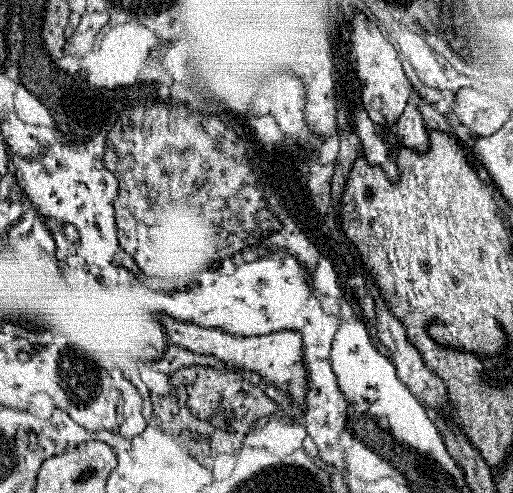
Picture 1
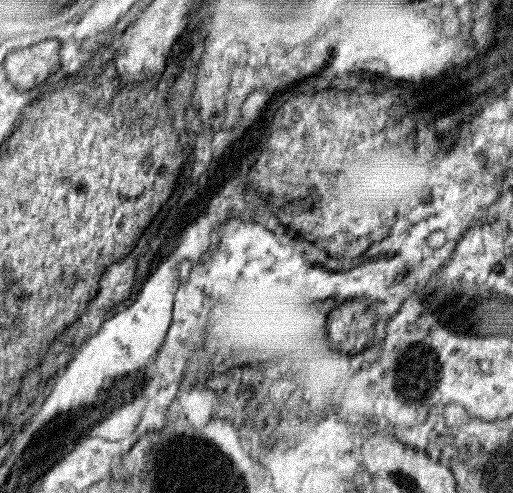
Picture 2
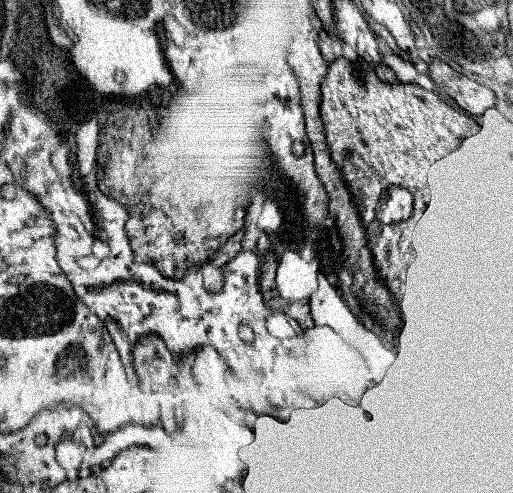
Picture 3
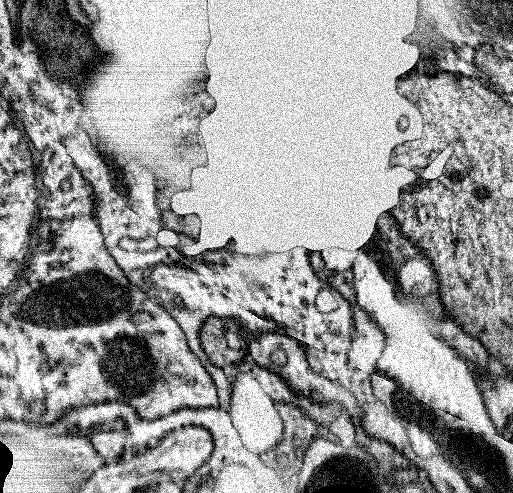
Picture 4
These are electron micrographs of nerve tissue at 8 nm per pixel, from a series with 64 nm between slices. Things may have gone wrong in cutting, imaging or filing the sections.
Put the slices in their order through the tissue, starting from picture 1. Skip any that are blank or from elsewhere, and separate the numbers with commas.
1, 2, 4, 3

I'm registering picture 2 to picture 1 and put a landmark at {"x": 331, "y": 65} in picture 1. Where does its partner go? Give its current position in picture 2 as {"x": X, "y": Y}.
{"x": 203, "y": 41}

